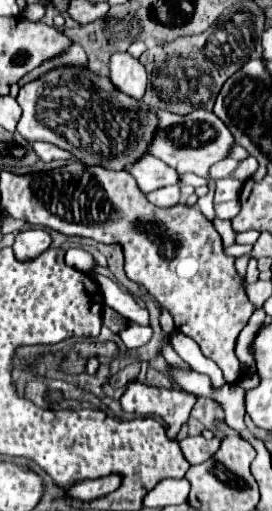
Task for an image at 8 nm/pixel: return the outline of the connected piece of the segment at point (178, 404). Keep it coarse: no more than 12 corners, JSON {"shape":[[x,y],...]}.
{"shape":[[130,382],[120,406],[156,414],[174,438],[198,398]]}

